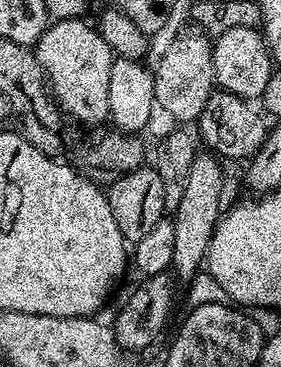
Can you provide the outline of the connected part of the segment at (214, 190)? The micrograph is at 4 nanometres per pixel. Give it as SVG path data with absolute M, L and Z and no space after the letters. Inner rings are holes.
M208 151L198 152L187 175L183 199L179 199L179 207L172 210L171 220L175 227L175 259L172 272L178 282L191 280L200 269L202 272L206 264L213 231L223 212L221 188L225 185L225 177L221 174L220 164L222 165L222 162L214 154Z

